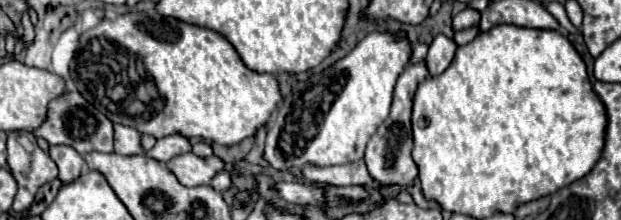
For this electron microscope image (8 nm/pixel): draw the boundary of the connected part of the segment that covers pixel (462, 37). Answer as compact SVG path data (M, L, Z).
M470 27L470 29L456 31L454 41L456 41L458 45L466 45L466 43L470 43L474 37L478 37L478 35L480 35L480 29L478 29L478 27Z

